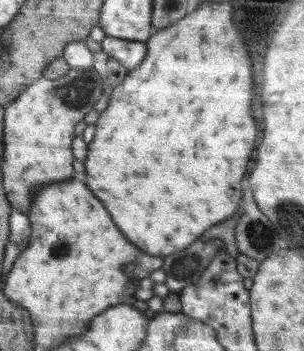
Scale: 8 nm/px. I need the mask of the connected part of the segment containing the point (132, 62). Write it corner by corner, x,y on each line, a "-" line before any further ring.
112,36
104,37
100,46
128,71
134,70
144,60
147,51
145,41
129,41

